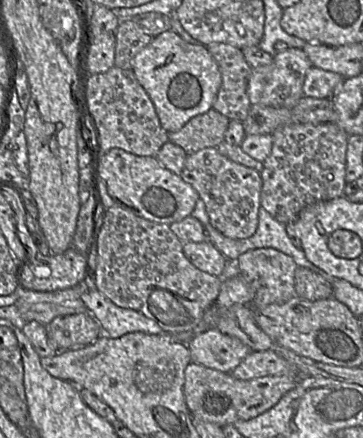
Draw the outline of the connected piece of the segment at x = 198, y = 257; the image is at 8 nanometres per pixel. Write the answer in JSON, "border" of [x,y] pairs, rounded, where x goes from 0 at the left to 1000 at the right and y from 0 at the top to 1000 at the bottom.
{"border":[[[510,553],[504,580],[540,612],[601,632],[609,632],[628,596],[579,553]]]}

